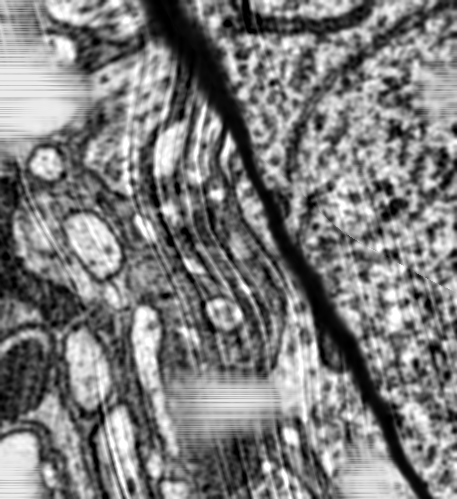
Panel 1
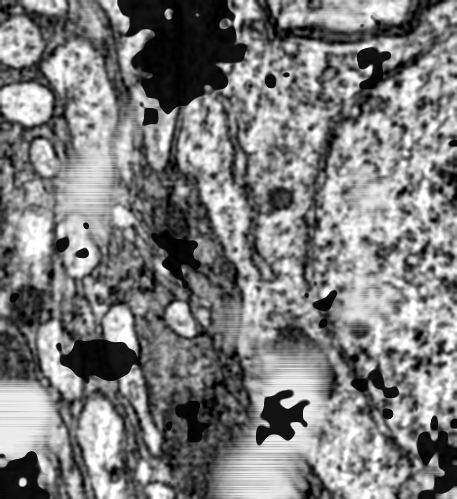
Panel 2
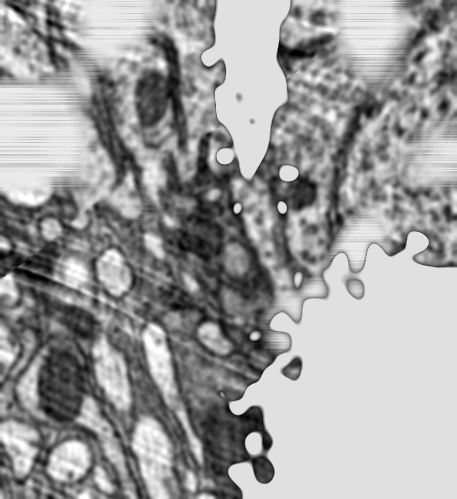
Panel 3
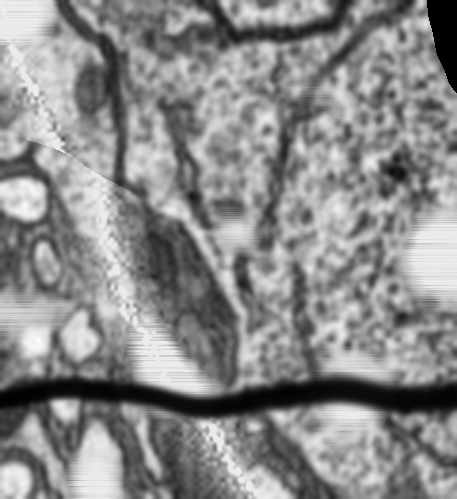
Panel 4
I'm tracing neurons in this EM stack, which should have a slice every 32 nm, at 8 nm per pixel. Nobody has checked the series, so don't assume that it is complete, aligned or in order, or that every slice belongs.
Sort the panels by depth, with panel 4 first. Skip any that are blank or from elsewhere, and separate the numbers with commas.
4, 2, 3, 1

